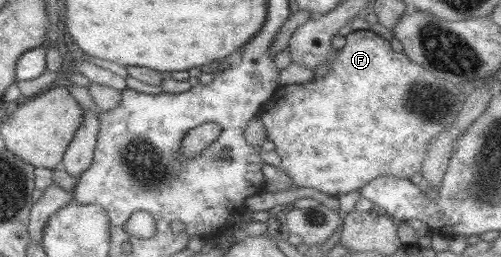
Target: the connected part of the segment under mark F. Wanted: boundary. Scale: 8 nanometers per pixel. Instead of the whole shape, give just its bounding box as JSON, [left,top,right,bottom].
[258,30,467,196]

